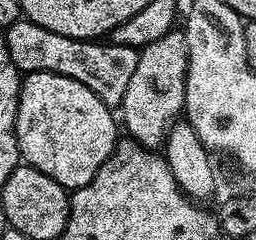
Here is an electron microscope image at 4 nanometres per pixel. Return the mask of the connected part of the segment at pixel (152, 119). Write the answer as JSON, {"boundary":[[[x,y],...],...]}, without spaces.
{"boundary":[[[172,31],[164,35],[164,39],[156,39],[156,43],[148,43],[140,50],[136,75],[132,75],[120,106],[120,121],[125,132],[126,129],[130,132],[127,133],[129,140],[138,141],[146,149],[165,146],[168,131],[183,116],[186,107],[187,67],[185,32]]]}

